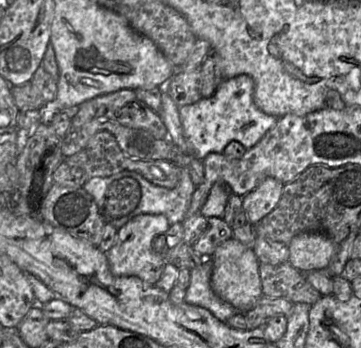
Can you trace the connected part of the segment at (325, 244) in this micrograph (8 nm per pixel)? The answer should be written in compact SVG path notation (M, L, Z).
M300 233L288 245L289 262L301 272L326 269L333 260L338 244L324 233Z

